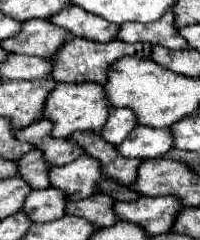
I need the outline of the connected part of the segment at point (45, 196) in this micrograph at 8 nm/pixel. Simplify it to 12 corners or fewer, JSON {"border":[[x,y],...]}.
{"border":[[56,187],[32,191],[22,211],[36,223],[64,217]]}

